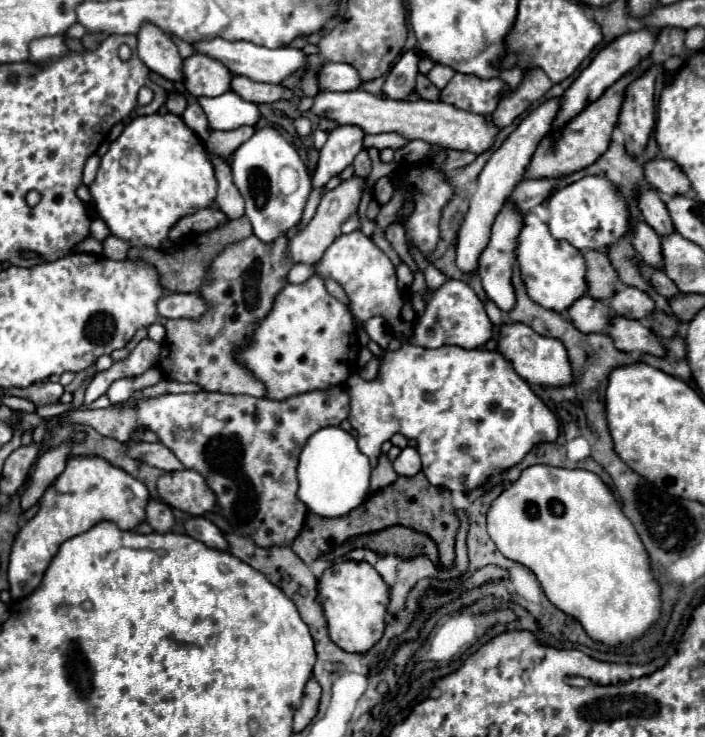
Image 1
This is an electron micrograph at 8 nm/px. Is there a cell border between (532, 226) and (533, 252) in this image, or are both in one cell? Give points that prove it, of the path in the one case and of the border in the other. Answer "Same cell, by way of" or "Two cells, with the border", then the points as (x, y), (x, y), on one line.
Same cell, by way of (532, 239)

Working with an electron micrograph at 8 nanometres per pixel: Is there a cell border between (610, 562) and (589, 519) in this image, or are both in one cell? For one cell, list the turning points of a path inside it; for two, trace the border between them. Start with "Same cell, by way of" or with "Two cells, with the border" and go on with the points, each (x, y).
Same cell, by way of (592, 541)

